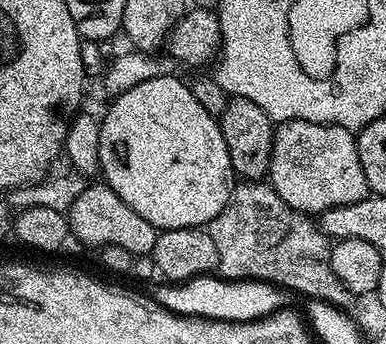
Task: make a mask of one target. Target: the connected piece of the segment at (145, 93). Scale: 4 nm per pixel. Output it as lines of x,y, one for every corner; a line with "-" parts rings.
164,73
133,85
133,89
114,96
110,102
111,108
108,109
107,116
102,116
99,124
99,170
102,178
107,178
104,179
106,186
111,187
117,193
117,197
121,197
121,201
125,201
125,205
129,205
129,209
133,209
141,217
145,217
145,221
152,223
156,229
203,227
210,223
213,217
217,217
229,201
236,173
231,167
229,149
225,149
225,137
221,133
216,116
205,113
205,109
201,109
201,104
197,101
197,97
193,97
190,86
186,82
183,84
181,80
174,79
170,73

